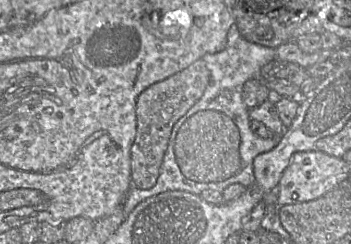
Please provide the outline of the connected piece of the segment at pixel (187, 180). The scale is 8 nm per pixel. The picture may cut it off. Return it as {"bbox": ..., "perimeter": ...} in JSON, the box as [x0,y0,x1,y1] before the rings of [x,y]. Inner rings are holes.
{"bbox":[123,23,280,219],"perimeter":[[[233,23],[225,49],[201,59],[210,71],[210,83],[202,97],[174,125],[156,184],[149,189],[131,186],[123,202],[125,219],[140,202],[166,191],[186,191],[200,196],[207,189],[223,192],[233,183],[252,186],[254,158],[272,150],[280,141],[280,135],[263,139],[251,130],[249,109],[242,99],[245,82],[259,77],[260,69],[276,59],[276,48],[249,42]]]}

